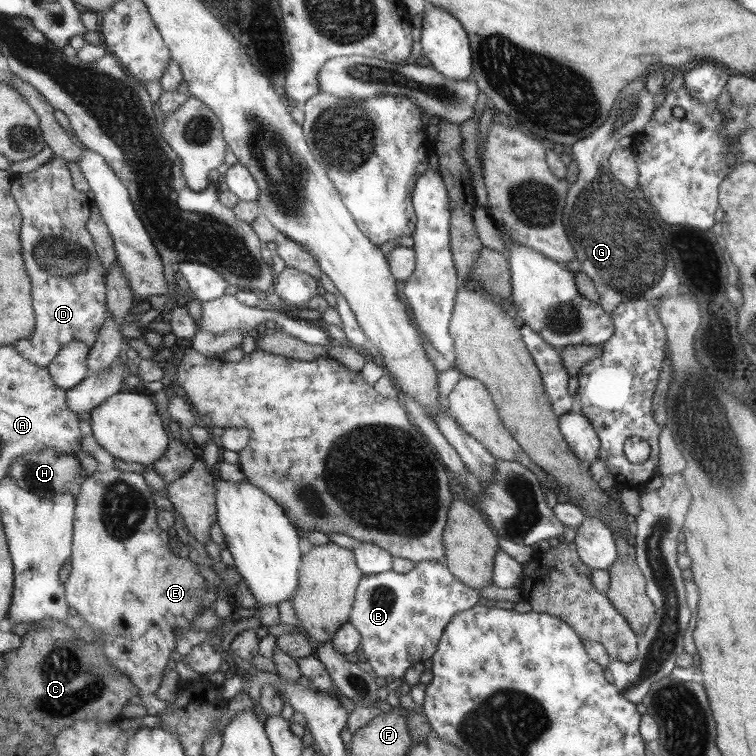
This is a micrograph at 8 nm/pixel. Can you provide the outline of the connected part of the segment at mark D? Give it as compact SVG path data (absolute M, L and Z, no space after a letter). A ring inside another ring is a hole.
M54 156L48 162L30 173L16 176L13 180L13 195L18 200L24 226L22 226L22 245L24 245L24 258L30 276L33 278L35 310L37 311L37 329L34 337L22 339L16 344L30 362L41 367L49 368L58 358L64 346L72 342L86 342L90 348L98 342L102 324L106 321L106 268L102 264L97 244L89 229L93 207L96 205L91 193L84 193L74 186L72 170L69 160Z

